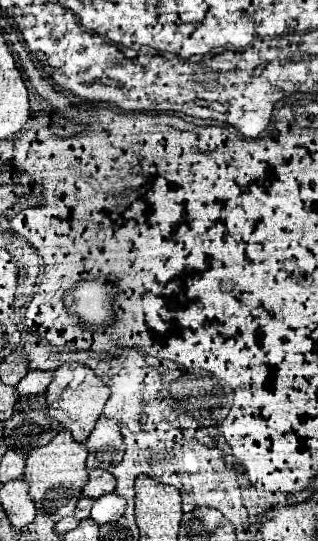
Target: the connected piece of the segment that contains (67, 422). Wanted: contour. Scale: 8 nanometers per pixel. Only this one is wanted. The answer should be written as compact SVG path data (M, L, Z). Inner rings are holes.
M64 363L54 371L54 379L46 391L48 415L54 417L64 429L70 429L74 439L82 443L92 433L108 397L110 397L108 385L102 383L102 379L90 367L82 363Z

